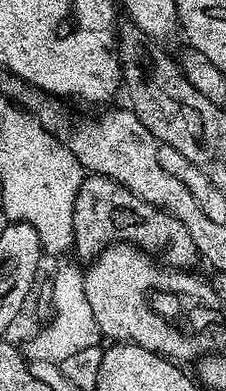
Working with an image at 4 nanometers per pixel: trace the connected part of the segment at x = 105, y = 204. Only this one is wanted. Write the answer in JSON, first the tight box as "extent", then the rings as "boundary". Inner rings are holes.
{"extent":[74,176,198,271],"boundary":[[[85,176],[74,199],[74,253],[80,257],[95,259],[108,246],[117,243],[134,245],[149,257],[159,259],[170,269],[188,271],[198,261],[190,231],[186,231],[186,227],[182,227],[182,223],[178,223],[174,215],[146,203],[146,199],[138,199],[134,191],[126,191],[126,187],[114,183],[114,179]]]}

